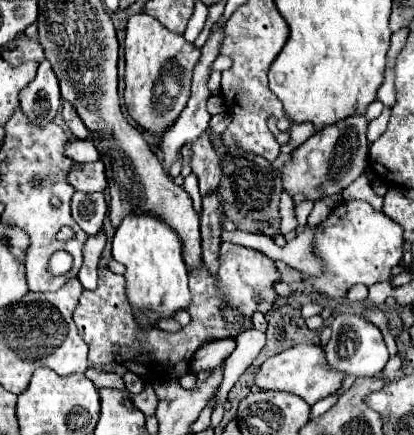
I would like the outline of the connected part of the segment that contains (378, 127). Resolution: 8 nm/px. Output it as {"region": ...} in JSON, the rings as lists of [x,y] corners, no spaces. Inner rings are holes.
{"region":[[[384,108],[382,114],[380,114],[376,120],[370,122],[370,126],[368,126],[368,142],[370,142],[370,144],[372,144],[380,134],[384,134],[384,130],[386,130],[386,122],[388,122],[388,116],[390,116],[390,108]]]}

